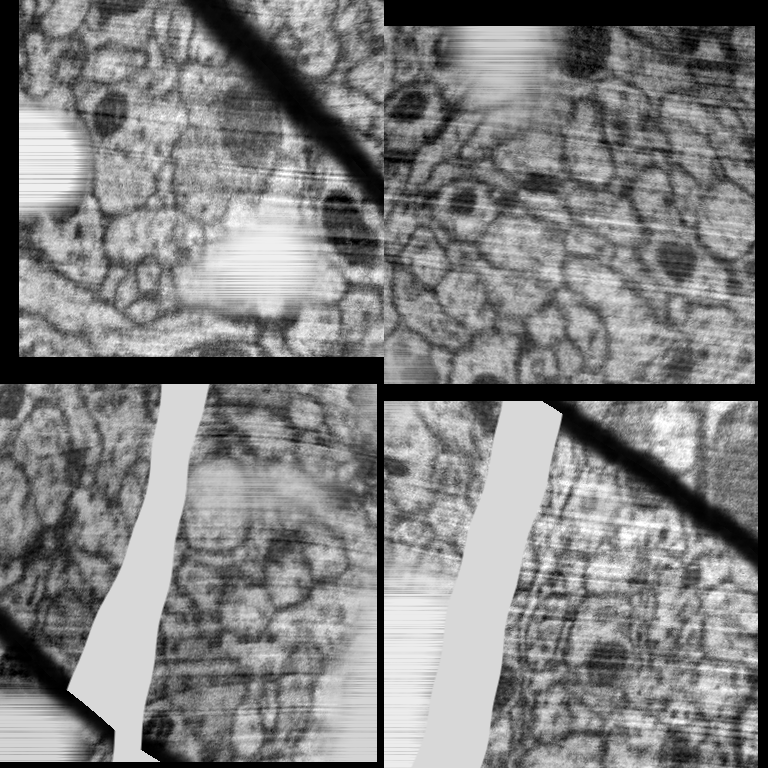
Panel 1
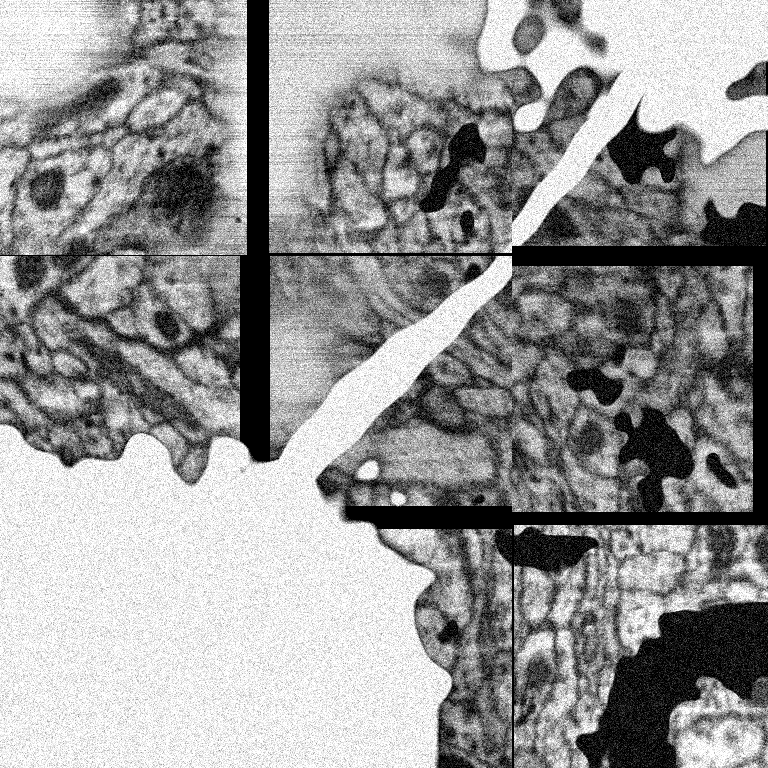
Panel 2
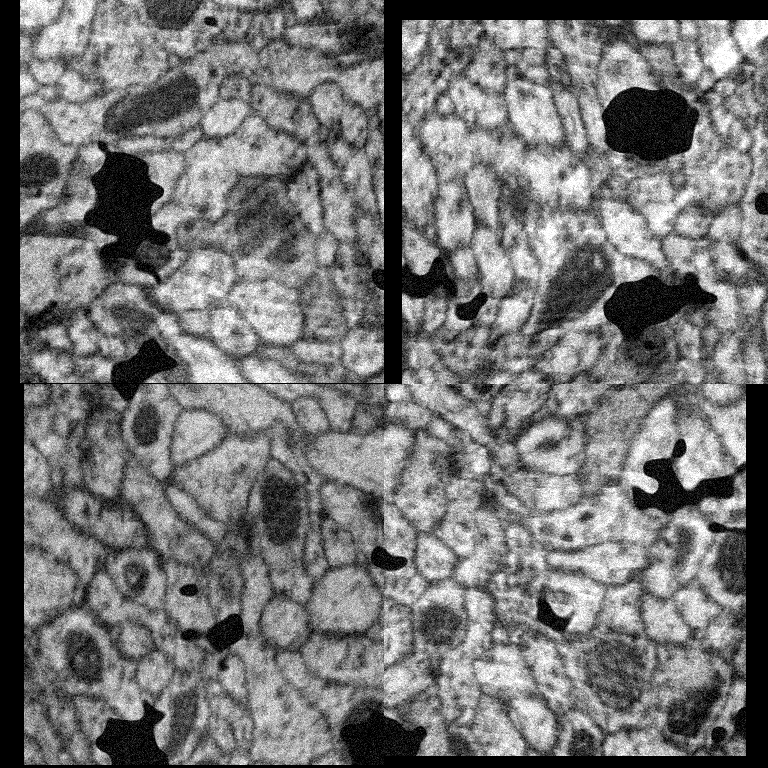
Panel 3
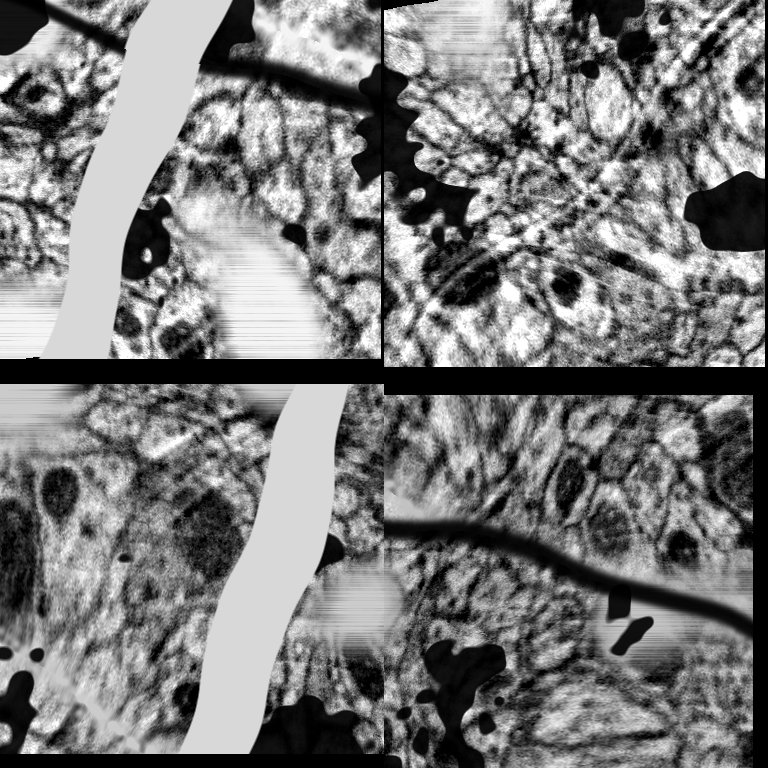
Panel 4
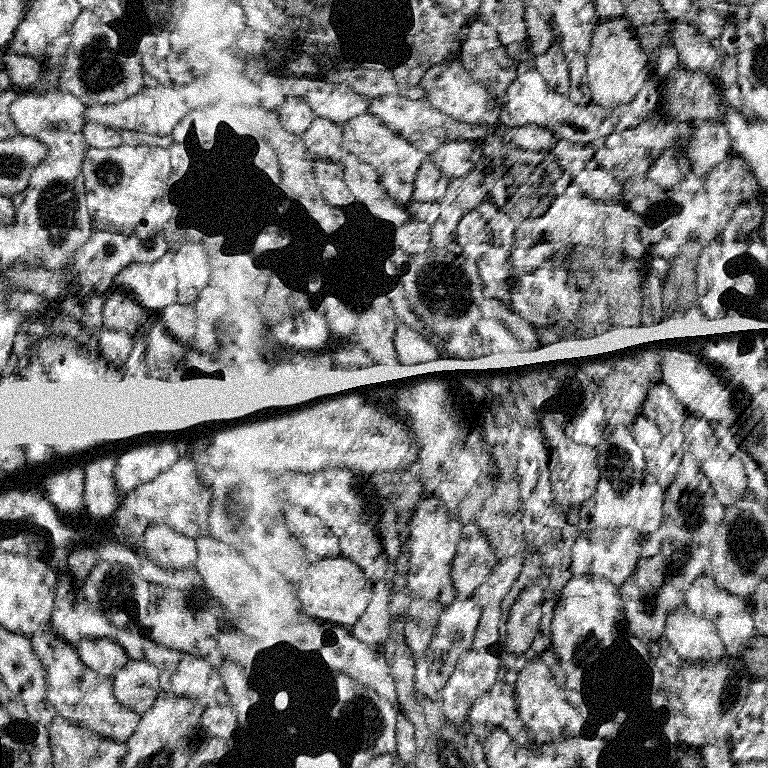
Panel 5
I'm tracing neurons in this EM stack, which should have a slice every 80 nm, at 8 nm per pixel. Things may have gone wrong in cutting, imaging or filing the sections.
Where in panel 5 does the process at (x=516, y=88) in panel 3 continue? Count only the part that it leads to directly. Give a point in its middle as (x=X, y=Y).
(x=528, y=102)

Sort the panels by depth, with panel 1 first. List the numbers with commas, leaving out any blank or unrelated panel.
1, 4, 5, 2, 3

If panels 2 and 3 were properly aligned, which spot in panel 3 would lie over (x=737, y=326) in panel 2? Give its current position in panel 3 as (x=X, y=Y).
(x=755, y=361)

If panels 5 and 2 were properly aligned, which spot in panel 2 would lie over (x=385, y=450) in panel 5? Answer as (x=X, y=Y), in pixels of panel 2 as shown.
(x=461, y=463)

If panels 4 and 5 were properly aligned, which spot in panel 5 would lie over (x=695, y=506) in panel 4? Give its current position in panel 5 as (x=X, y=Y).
(x=712, y=457)

